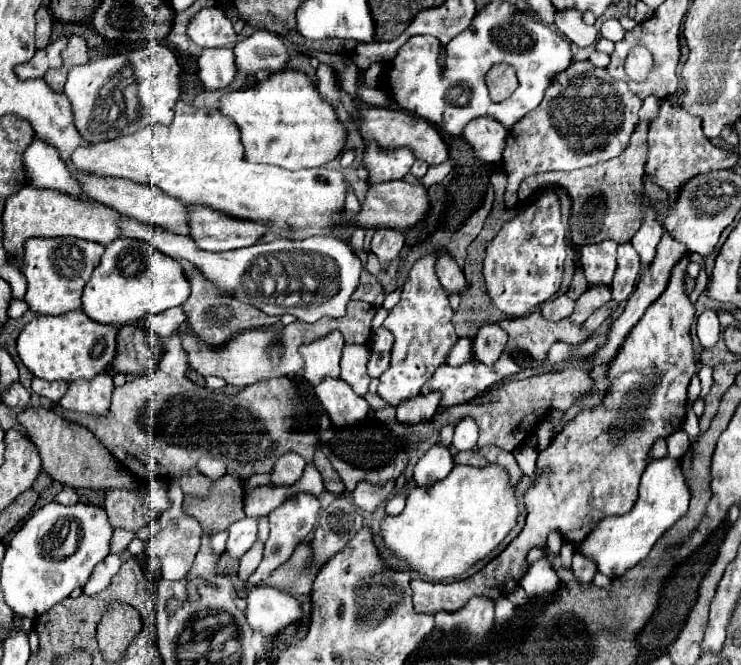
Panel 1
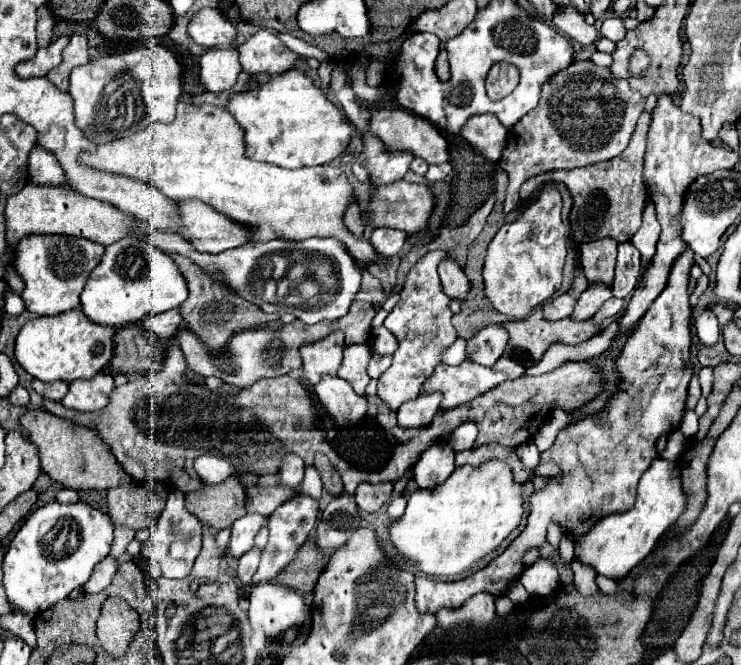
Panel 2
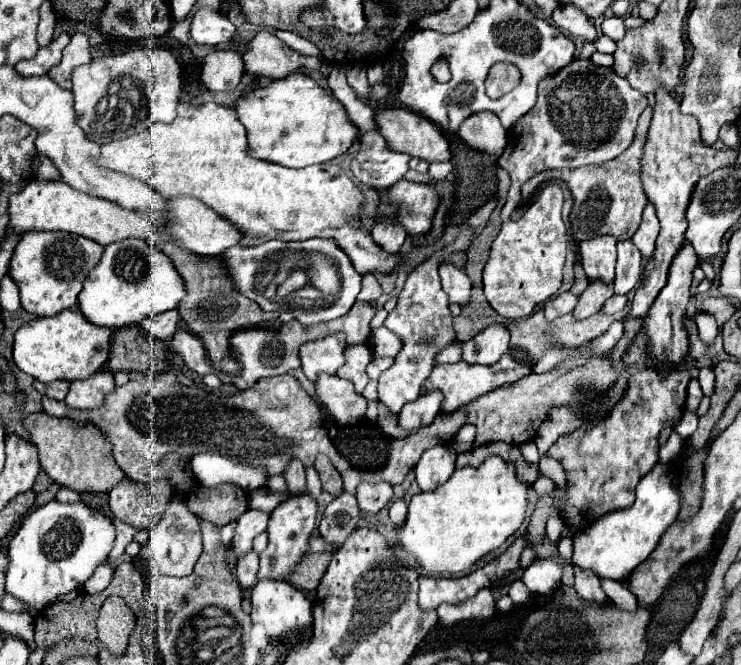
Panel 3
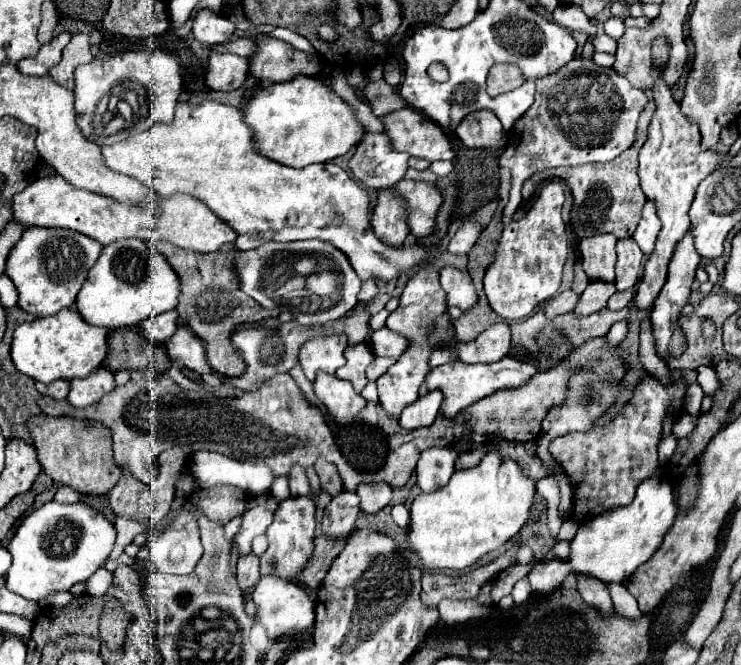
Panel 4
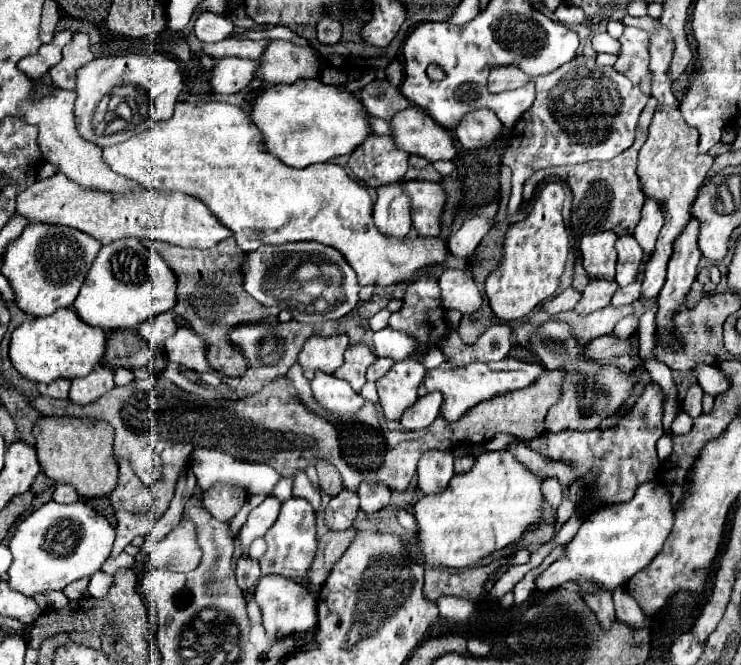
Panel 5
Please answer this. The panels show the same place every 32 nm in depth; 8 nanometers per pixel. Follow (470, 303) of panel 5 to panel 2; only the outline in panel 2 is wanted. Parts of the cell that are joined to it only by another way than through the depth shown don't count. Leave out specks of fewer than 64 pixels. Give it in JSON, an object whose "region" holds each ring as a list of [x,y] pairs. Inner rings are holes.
{"region":[[[444,258],[440,264],[438,264],[438,274],[440,274],[440,280],[444,284],[444,292],[450,296],[450,298],[464,298],[470,290],[470,284],[468,284],[468,278],[466,274],[462,272],[462,268],[450,260],[450,258]]]}

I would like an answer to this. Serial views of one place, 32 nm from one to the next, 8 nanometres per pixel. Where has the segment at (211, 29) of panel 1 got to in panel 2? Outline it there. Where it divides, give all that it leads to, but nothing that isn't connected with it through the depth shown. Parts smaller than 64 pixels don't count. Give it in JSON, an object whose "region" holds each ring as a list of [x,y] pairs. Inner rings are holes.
{"region":[[[202,8],[188,24],[190,38],[204,48],[234,48],[236,28],[216,8]]]}

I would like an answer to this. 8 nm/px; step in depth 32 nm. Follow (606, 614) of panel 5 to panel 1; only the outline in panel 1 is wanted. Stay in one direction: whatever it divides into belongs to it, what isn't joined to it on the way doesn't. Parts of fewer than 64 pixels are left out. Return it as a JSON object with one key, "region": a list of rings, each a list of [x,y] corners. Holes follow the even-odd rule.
{"region":[[[684,256],[680,260],[680,264],[676,264],[676,268],[672,270],[672,280],[668,282],[668,288],[646,310],[646,314],[638,320],[638,324],[626,336],[622,348],[618,350],[616,358],[612,360],[612,364],[606,372],[608,390],[604,392],[602,402],[596,408],[582,410],[578,416],[574,416],[574,420],[568,422],[572,426],[566,424],[562,428],[562,432],[558,434],[558,444],[552,442],[542,452],[544,454],[544,460],[542,460],[544,472],[540,472],[540,476],[538,476],[542,484],[532,484],[522,498],[526,512],[528,512],[522,532],[496,558],[492,558],[480,572],[470,576],[468,580],[452,582],[452,584],[434,584],[434,582],[414,578],[412,580],[412,604],[414,604],[416,612],[436,614],[442,610],[442,612],[454,614],[454,612],[462,610],[468,604],[468,600],[474,596],[484,596],[484,598],[492,598],[492,600],[508,598],[518,588],[518,582],[524,578],[524,572],[530,566],[526,562],[528,552],[534,546],[546,546],[546,540],[552,530],[560,532],[560,536],[574,546],[571,568],[573,573],[578,576],[578,580],[592,582],[592,576],[596,572],[596,562],[592,558],[586,558],[580,552],[582,540],[588,538],[588,534],[592,532],[592,526],[596,528],[596,524],[600,520],[604,520],[608,516],[622,516],[622,514],[630,512],[630,508],[634,506],[634,502],[638,498],[638,484],[640,484],[640,476],[646,468],[644,460],[648,458],[650,446],[654,444],[654,440],[668,438],[670,434],[680,430],[682,420],[686,416],[686,408],[688,408],[686,388],[688,388],[692,374],[696,372],[692,336],[690,336],[690,328],[694,322],[694,304],[690,302],[688,294],[684,292],[686,264],[688,264],[688,256]]]}

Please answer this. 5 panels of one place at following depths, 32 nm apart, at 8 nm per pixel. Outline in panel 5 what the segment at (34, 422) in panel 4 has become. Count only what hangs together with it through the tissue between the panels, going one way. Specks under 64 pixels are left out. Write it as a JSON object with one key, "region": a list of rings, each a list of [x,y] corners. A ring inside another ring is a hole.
{"region":[[[48,418],[36,420],[32,434],[36,438],[36,452],[42,472],[54,482],[66,482],[76,488],[78,496],[108,496],[118,482],[118,464],[112,454],[114,430],[102,420],[90,418]]]}

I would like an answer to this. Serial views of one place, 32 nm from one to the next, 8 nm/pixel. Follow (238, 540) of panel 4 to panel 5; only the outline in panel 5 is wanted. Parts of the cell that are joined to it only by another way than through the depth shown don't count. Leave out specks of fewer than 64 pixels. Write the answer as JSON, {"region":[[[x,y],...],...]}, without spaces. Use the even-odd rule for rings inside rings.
{"region":[[[268,496],[260,506],[256,506],[248,514],[244,526],[240,528],[240,532],[236,536],[240,540],[240,544],[242,544],[244,554],[248,554],[252,540],[258,538],[258,536],[264,536],[266,530],[274,524],[274,520],[278,516],[278,510],[280,510],[280,500],[274,498],[274,496]]]}

